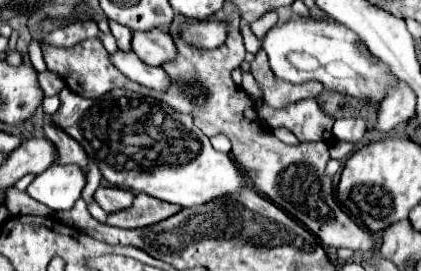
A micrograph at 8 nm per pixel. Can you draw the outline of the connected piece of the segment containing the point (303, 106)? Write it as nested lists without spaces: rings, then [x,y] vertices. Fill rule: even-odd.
[[[317,99],[299,101],[297,105],[289,105],[289,109],[269,109],[269,105],[261,105],[259,117],[271,129],[291,129],[299,141],[329,141],[333,137],[335,117],[325,113]]]

